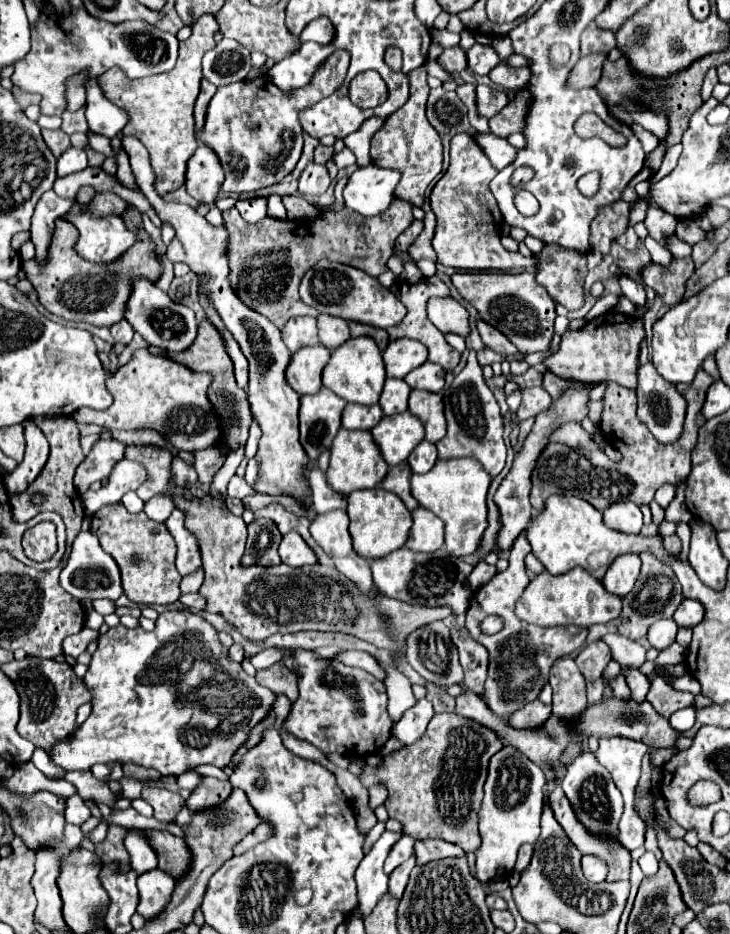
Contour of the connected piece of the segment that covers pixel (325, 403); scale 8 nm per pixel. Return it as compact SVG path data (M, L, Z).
M328 388L300 398L300 442L310 460L316 460L324 450L332 448L344 406L346 400Z

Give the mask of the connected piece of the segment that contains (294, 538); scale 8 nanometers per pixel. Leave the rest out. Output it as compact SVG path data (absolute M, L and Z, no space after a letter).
M286 534L280 542L280 558L284 564L292 566L292 568L298 568L298 566L306 566L306 564L316 564L316 554L312 552L312 548L302 540L300 534Z

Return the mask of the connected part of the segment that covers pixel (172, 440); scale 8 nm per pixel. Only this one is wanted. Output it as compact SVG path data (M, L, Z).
M136 350L132 360L120 366L120 370L112 374L106 382L108 392L114 396L114 404L100 411L82 407L73 417L78 423L104 426L108 430L134 430L142 426L156 428L168 438L168 444L176 450L204 450L220 446L222 442L218 414L206 398L210 384L210 374L198 374L166 356L154 356L148 350Z

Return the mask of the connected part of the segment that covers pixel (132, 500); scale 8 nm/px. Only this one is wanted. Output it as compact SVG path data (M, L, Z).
M136 492L124 494L124 496L122 496L122 504L124 504L130 512L142 512L142 508L144 508L144 502L138 498Z

